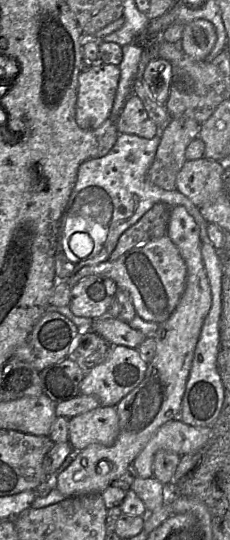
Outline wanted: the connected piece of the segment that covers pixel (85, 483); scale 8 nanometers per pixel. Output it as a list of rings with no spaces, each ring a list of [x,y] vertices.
[[[174,206],[171,208],[166,235],[177,246],[187,268],[184,292],[173,313],[159,325],[154,335],[155,354],[153,359],[148,363],[143,380],[115,406],[119,418],[119,433],[115,441],[108,446],[90,444],[81,451],[73,452],[75,455],[71,464],[65,470],[53,476],[53,486],[65,498],[80,495],[100,495],[108,486],[124,474],[154,432],[165,423],[178,419],[180,414],[181,402],[195,347],[199,339],[202,324],[211,307],[212,296],[201,254],[202,242],[199,226],[183,206]]]

